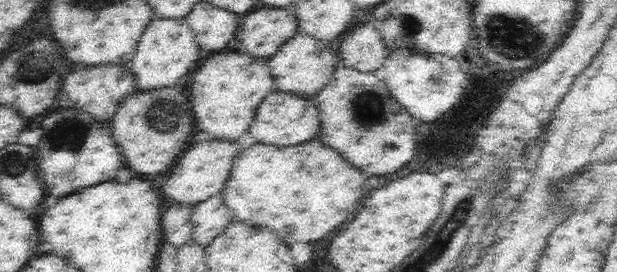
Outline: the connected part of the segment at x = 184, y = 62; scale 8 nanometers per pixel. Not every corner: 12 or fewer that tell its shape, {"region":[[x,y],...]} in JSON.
{"region":[[153,18],[131,60],[141,88],[167,86],[199,60],[195,35]]}

